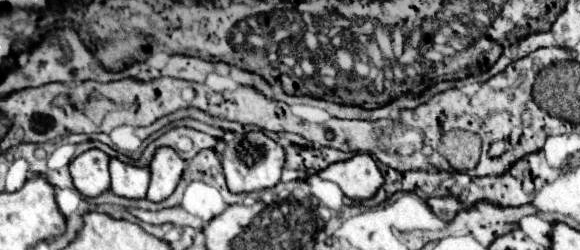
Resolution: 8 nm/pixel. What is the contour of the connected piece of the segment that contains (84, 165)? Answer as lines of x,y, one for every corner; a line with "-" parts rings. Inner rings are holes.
98,148
86,150
70,162
70,174
74,186
88,198
96,198
100,192
110,188
108,174
108,154

